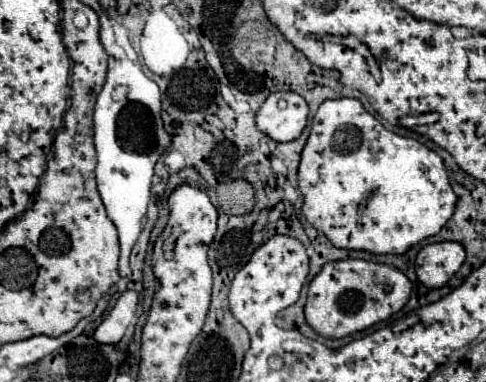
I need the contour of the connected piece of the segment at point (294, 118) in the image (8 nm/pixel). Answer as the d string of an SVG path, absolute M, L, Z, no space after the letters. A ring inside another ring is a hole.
M294 91L272 93L256 115L258 129L280 143L298 139L306 121L308 103Z

